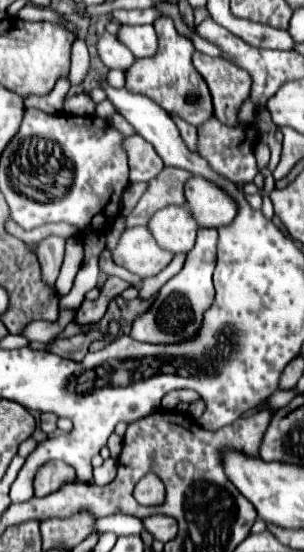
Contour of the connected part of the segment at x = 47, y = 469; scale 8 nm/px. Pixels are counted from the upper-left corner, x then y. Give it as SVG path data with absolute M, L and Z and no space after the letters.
M60 460L42 464L34 478L34 494L38 498L48 496L50 492L56 492L66 480L72 480L72 478L74 478L74 468L70 464L64 464Z

